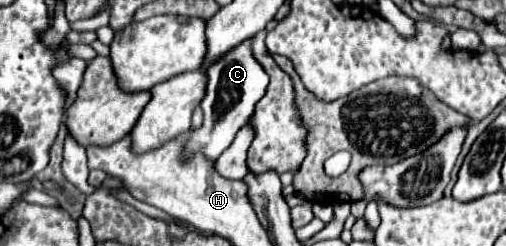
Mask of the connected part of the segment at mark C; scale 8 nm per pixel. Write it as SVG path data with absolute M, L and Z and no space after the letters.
M247 39L239 43L239 47L233 47L231 51L227 51L223 59L217 59L215 63L211 63L211 67L207 69L207 77L209 77L207 95L201 103L201 109L205 113L203 127L199 127L191 135L187 143L187 151L191 151L191 155L201 151L209 159L217 159L233 143L237 131L243 125L247 125L247 121L251 119L259 99L267 91L269 75L263 71L259 61L255 61L251 51L251 39Z

